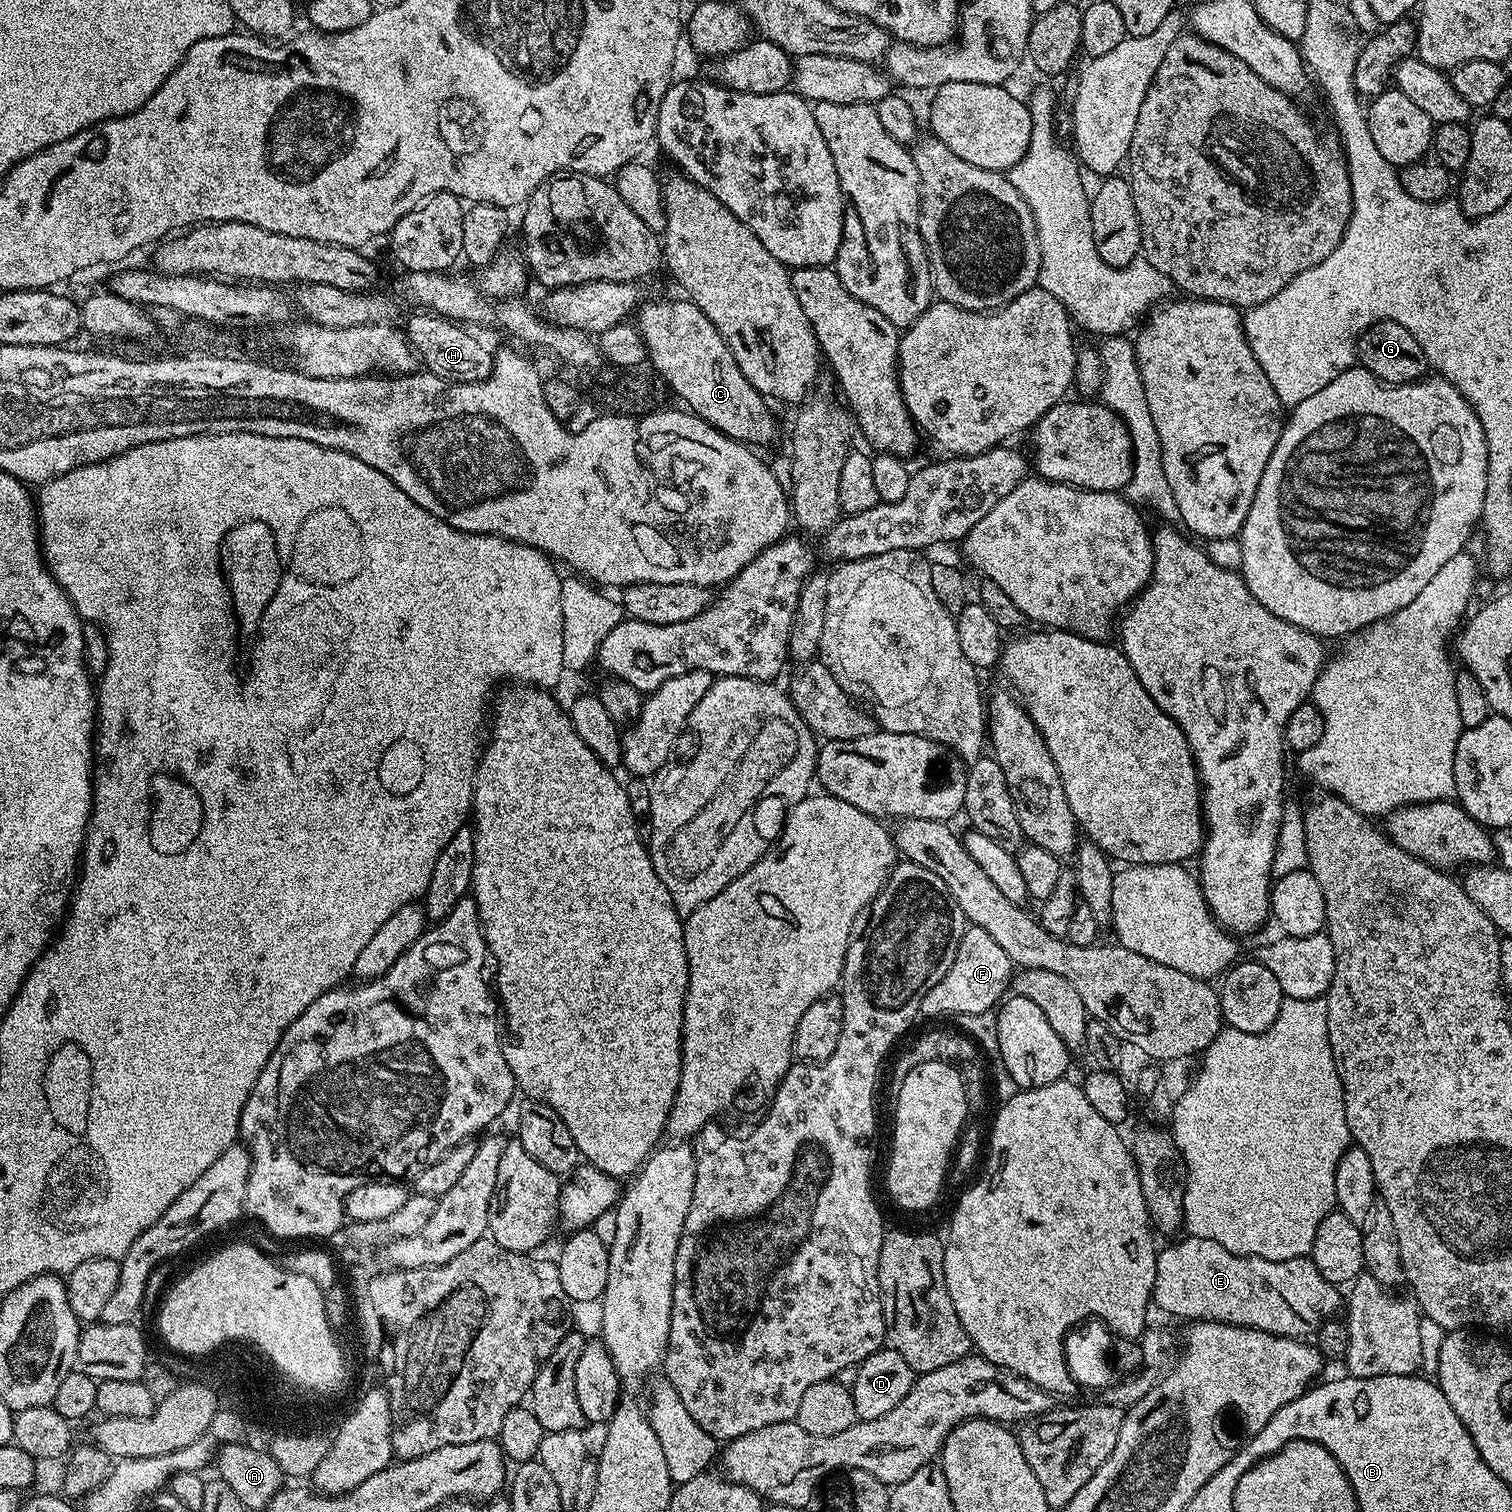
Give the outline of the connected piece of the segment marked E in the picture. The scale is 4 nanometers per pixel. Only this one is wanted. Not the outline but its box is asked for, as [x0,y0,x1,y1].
[1152,1235,1342,1338]

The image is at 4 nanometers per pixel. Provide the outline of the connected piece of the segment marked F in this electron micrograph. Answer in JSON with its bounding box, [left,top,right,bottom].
[920,926,1014,1018]

